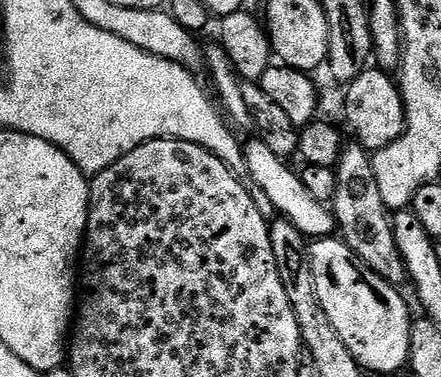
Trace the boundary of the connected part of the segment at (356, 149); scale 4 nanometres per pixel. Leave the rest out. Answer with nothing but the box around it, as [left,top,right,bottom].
[331,143,407,286]

